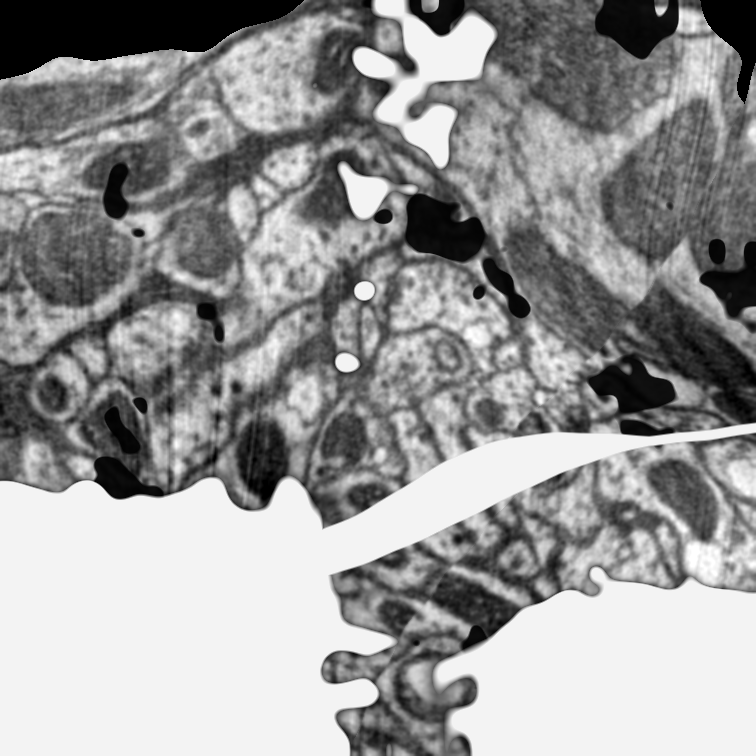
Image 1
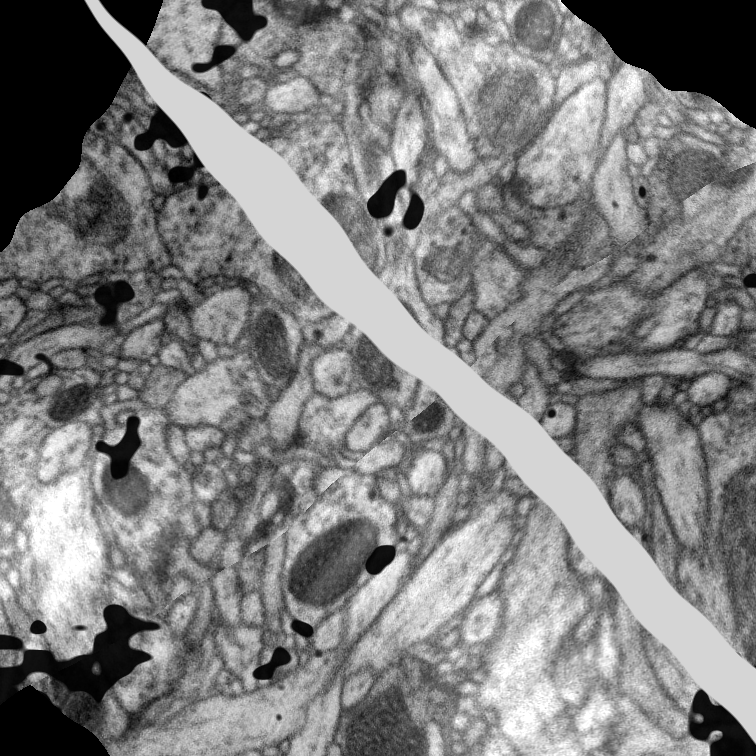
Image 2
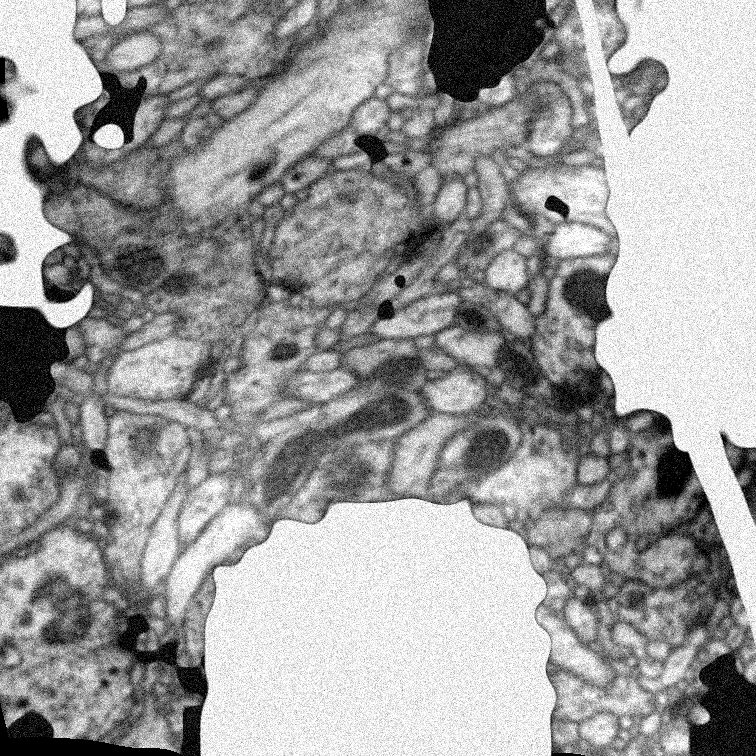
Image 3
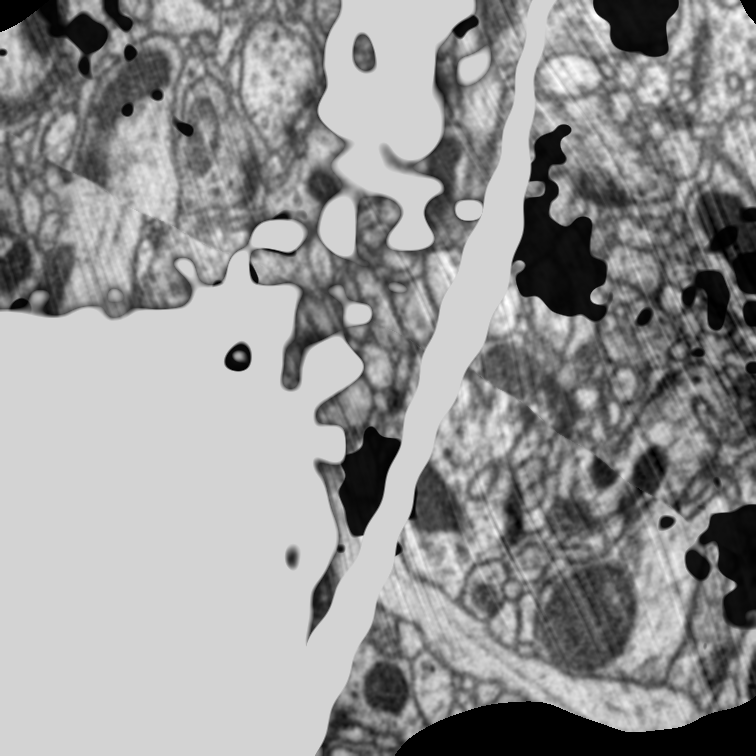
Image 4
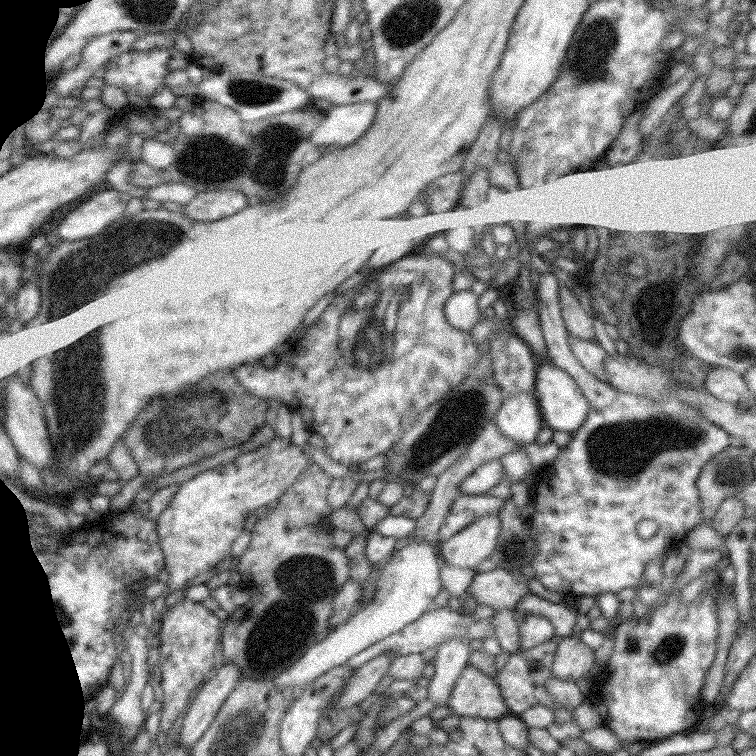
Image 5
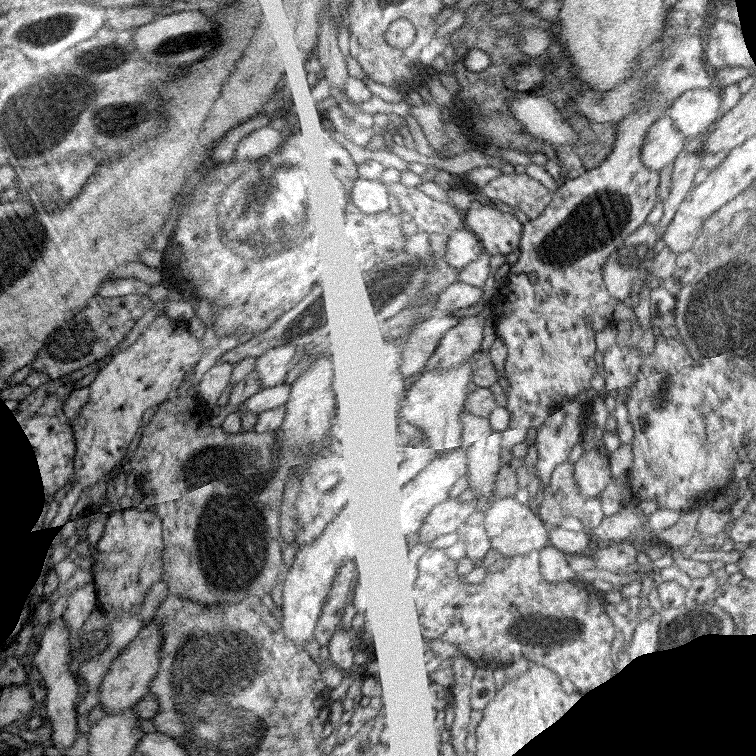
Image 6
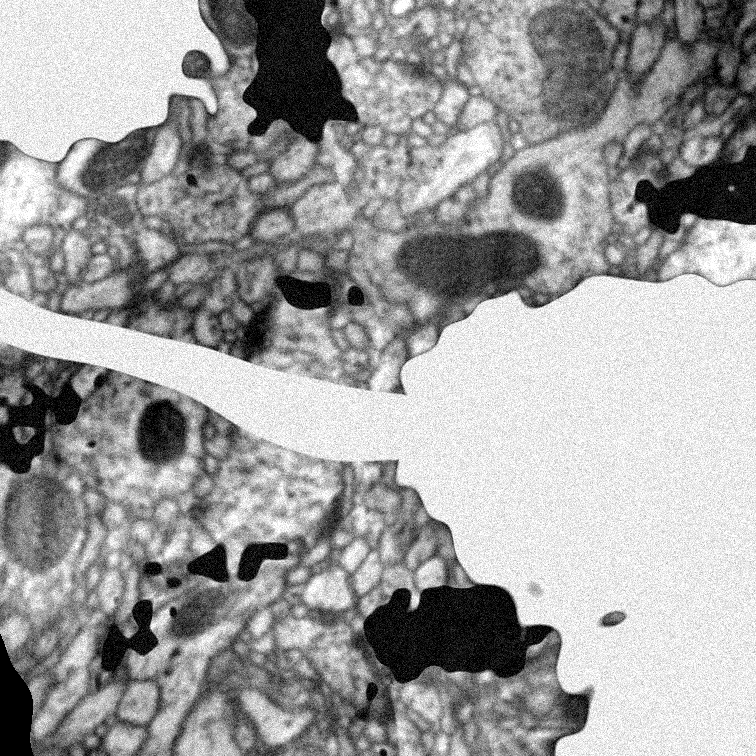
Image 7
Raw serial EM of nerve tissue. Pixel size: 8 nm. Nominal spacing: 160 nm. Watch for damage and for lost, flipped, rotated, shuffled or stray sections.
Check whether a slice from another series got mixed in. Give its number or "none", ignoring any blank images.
1

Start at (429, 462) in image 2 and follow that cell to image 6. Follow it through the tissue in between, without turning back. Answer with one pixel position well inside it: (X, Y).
(466, 245)

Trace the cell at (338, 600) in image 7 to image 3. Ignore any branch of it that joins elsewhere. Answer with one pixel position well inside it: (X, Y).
(570, 241)

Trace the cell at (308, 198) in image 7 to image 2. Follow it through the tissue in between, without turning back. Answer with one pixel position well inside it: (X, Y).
(219, 319)

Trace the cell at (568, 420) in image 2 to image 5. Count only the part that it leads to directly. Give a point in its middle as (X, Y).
(464, 311)

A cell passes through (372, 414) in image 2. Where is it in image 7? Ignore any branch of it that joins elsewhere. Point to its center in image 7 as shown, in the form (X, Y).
(423, 346)

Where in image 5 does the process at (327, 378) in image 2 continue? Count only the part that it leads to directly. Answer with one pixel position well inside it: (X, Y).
(473, 546)

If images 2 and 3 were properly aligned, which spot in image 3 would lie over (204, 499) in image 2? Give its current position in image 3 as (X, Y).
(635, 424)

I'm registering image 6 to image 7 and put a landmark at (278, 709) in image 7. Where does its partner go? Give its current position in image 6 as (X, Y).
(519, 124)

